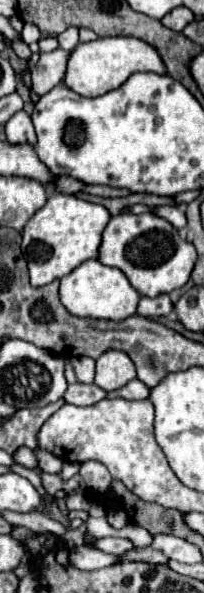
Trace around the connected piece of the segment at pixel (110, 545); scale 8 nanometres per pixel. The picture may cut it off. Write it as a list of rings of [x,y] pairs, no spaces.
[[[105,537],[105,539],[99,539],[95,547],[97,547],[97,549],[101,549],[101,551],[105,551],[105,553],[115,553],[115,555],[121,555],[121,553],[125,553],[125,551],[133,549],[135,545],[133,545],[129,539]]]

